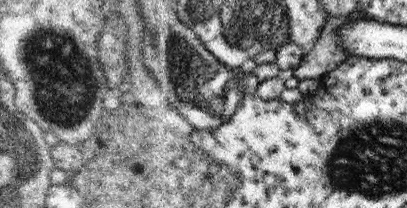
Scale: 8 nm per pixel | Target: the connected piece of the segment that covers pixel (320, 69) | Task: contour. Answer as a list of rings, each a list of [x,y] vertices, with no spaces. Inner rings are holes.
[[[349,16],[329,18],[320,41],[294,70],[299,80],[322,79],[353,56],[353,53],[343,46],[341,40],[341,29],[351,22]]]

